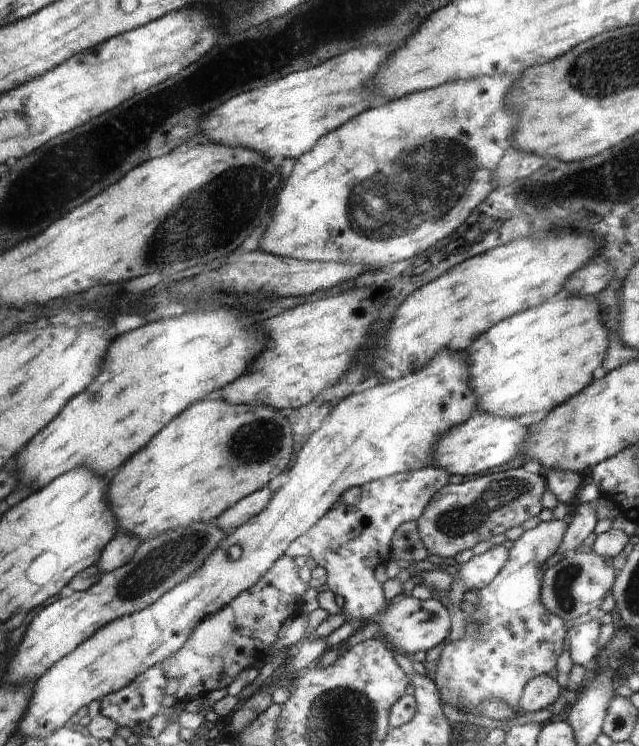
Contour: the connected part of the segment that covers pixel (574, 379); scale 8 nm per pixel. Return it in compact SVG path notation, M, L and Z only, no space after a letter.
M569 290L563 294L558 295L552 300L545 301L540 306L520 311L511 317L505 318L500 322L491 326L484 334L476 337L476 340L465 350L467 354L467 362L469 366L469 385L477 394L477 408L480 411L498 415L499 417L514 417L520 418L524 414L536 414L536 412L549 412L556 405L562 404L566 399L574 396L578 391L581 391L586 385L589 385L594 378L592 372L602 366L602 360L606 356L607 346L609 345L609 332L604 323L606 309L598 304L596 298L578 297Z

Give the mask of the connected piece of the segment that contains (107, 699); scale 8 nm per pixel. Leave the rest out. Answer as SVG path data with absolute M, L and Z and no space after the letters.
M161 663L139 674L124 688L107 694L101 700L100 714L119 727L133 729L137 723L150 720L162 711L161 702L166 696L167 676Z

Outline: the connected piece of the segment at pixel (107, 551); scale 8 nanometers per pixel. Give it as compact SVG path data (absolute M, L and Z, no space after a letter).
M118 530L112 540L104 547L96 566L102 574L124 566L133 557L139 543L138 538L132 538L132 536L122 534Z

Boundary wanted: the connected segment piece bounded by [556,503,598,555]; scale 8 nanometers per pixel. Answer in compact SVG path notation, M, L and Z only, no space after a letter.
M580 503L575 516L568 518L565 535L556 553L565 555L567 552L576 550L593 532L597 522L596 513L590 503Z

